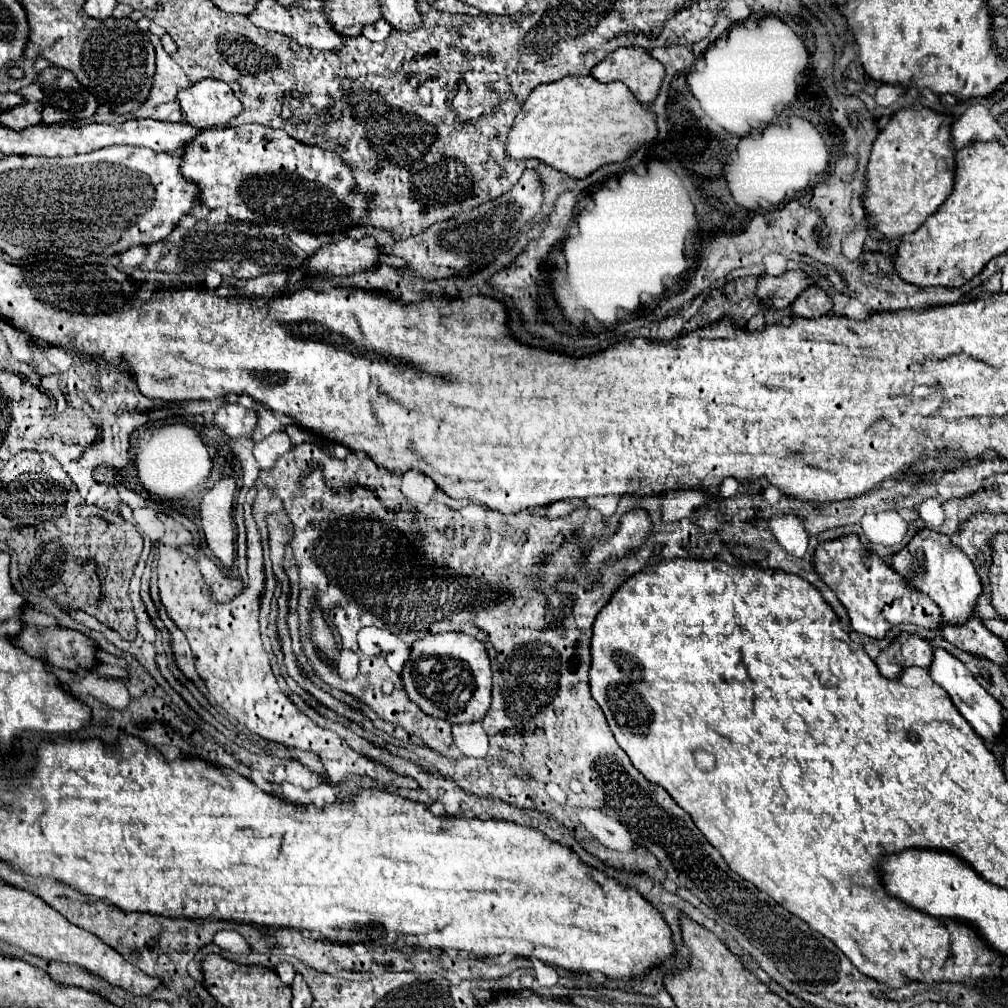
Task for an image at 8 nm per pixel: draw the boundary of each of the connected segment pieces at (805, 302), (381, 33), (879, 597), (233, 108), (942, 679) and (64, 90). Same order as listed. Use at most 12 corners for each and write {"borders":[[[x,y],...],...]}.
{"borders":[[[809,286],[791,304],[795,316],[817,318],[833,310],[831,296]],[[385,20],[363,28],[373,42],[385,40],[393,28]],[[857,534],[821,542],[813,570],[849,586],[855,632],[885,638],[897,622],[939,628],[917,594]],[[201,80],[177,98],[201,130],[227,126],[243,110],[221,80]],[[933,640],[929,676],[993,744],[1007,720],[961,660]],[[49,66],[43,124],[77,122],[95,114],[97,100],[71,72]]]}

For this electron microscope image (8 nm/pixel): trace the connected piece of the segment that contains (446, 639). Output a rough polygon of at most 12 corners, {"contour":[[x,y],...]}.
{"contour":[[475,638],[417,640],[401,682],[429,716],[481,722],[491,662]]}

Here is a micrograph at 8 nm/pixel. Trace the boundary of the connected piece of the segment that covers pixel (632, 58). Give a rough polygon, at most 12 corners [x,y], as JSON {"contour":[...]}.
{"contour":[[617,48],[593,72],[651,104],[665,68],[647,50]]}

